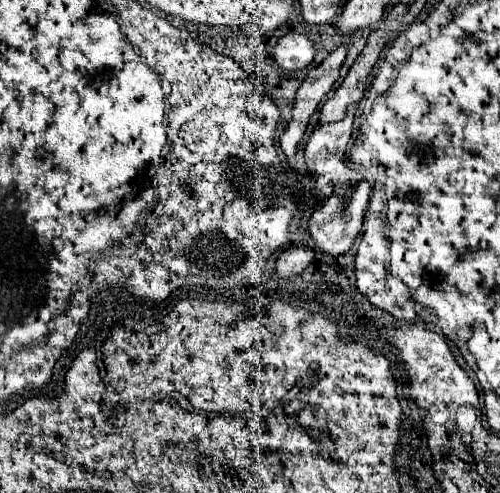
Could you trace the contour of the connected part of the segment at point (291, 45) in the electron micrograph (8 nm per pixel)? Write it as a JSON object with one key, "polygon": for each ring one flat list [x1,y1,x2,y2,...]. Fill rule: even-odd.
{"polygon":[[292,32,278,40,276,48,272,50,272,56,284,70,294,72,294,70,306,68,314,60,316,48,308,36]]}

